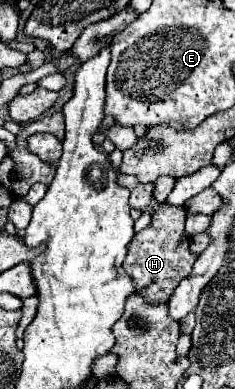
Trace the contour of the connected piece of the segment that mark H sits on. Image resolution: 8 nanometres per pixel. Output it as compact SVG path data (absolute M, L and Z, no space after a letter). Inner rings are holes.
M120 175L118 183L130 189L130 207L146 211L154 209L152 223L138 231L134 239L128 245L128 255L124 259L124 271L130 275L130 279L138 285L138 293L146 297L150 303L166 303L170 295L174 293L176 285L190 275L192 265L196 261L196 255L188 251L188 241L180 241L184 235L184 221L186 211L184 207L170 207L164 203L158 203L150 193L154 189L152 183L140 183L134 175Z

